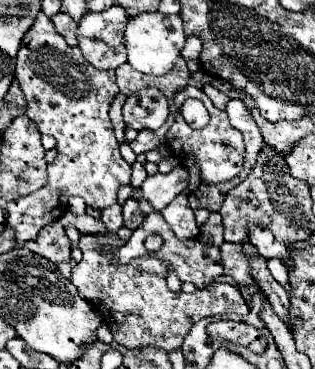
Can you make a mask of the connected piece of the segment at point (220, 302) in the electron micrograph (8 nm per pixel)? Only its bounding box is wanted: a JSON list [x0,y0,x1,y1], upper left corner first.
[72,234,248,352]

